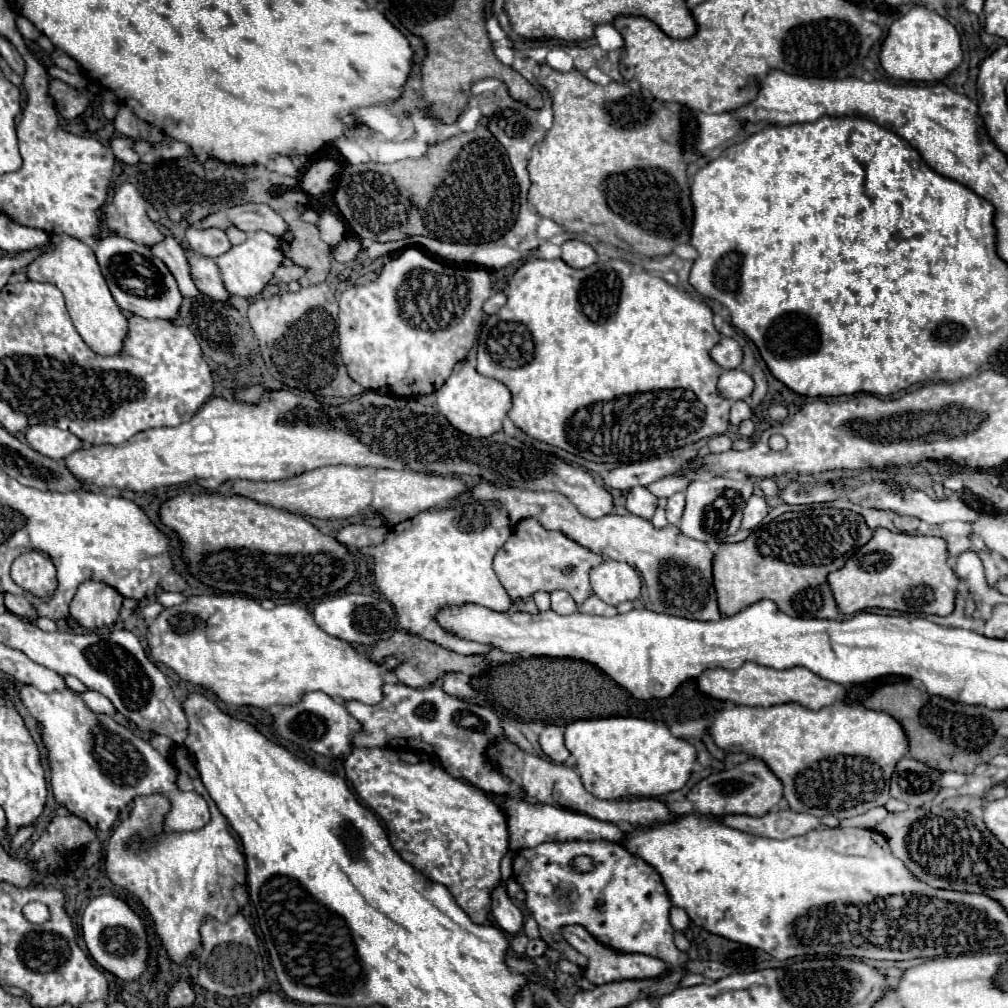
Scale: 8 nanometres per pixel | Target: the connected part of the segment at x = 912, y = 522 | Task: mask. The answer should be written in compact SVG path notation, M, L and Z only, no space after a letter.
M896 515L892 521L904 533L914 533L918 529L918 525L920 525L920 521L916 517L902 517L902 515Z

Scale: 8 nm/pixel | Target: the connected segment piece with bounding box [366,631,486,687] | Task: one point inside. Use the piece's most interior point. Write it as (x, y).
(422, 662)

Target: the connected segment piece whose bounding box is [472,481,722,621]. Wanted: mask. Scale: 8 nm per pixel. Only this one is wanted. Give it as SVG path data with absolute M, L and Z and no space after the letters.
M480 481L472 487L472 497L476 501L498 501L508 511L510 525L514 527L522 519L534 517L544 529L560 531L578 545L614 561L626 561L636 567L642 579L640 599L646 609L654 613L670 613L686 619L718 621L722 617L716 593L712 585L712 557L714 553L704 541L690 539L680 533L678 527L668 525L656 529L650 521L636 517L632 513L618 515L610 513L600 519L588 519L578 513L578 509L560 493L552 491L528 491L516 487L498 487L490 481Z

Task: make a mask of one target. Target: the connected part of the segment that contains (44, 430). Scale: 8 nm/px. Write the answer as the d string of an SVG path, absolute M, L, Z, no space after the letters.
M32 425L26 429L26 443L50 457L50 459L64 459L66 455L74 453L76 449L82 447L82 441L78 441L78 437L74 437L70 431L62 431L58 427L52 425Z

